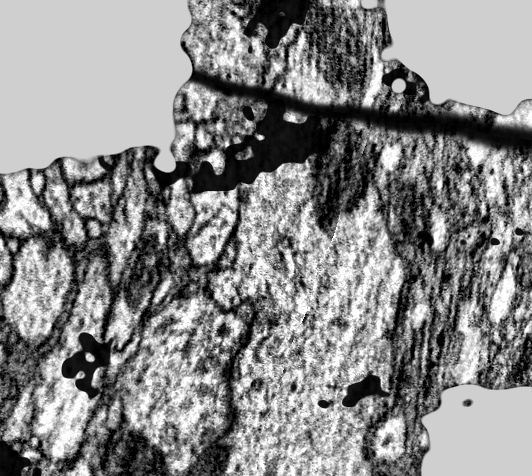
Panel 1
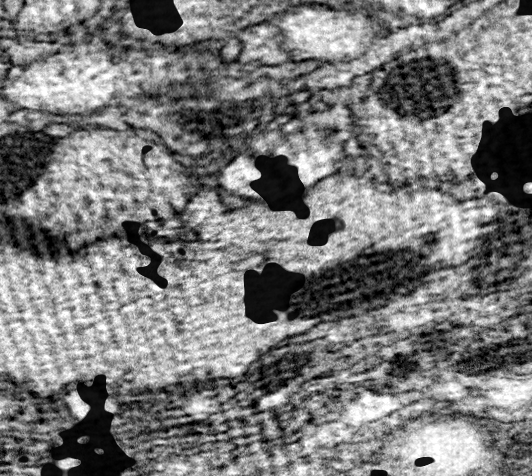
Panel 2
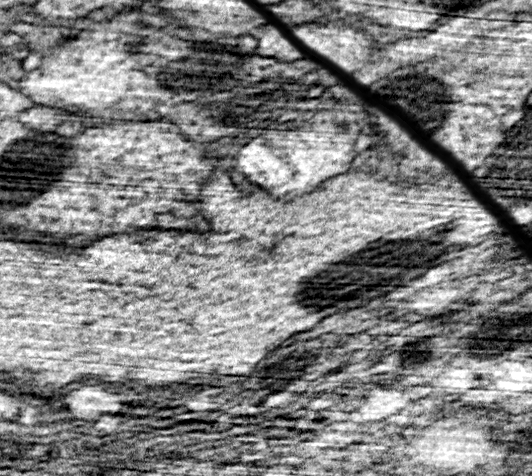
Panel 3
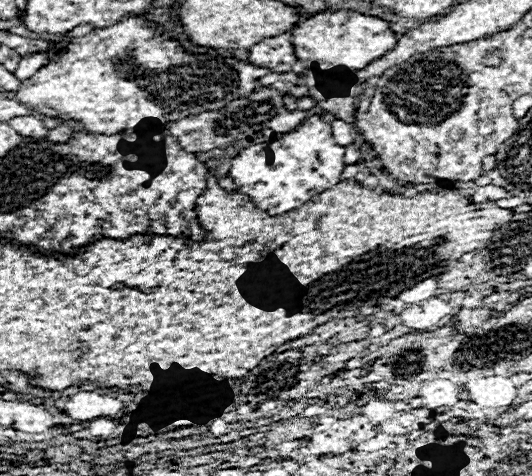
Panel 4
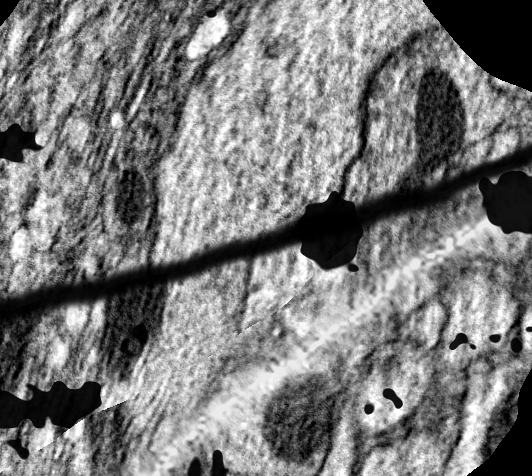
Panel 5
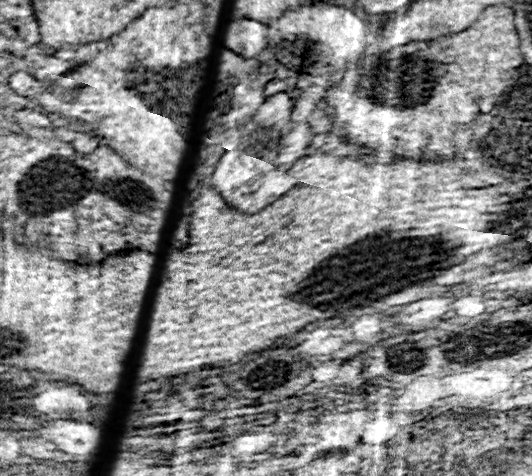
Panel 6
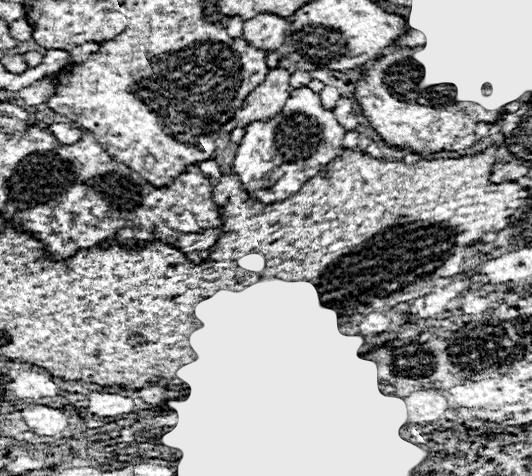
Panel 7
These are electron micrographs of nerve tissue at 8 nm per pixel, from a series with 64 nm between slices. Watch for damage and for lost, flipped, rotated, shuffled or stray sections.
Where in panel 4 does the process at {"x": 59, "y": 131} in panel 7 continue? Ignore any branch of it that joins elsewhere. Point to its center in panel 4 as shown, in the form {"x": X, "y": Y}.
{"x": 61, "y": 135}

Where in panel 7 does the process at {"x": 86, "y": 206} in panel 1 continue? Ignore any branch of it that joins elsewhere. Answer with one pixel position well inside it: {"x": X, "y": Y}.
{"x": 267, "y": 32}

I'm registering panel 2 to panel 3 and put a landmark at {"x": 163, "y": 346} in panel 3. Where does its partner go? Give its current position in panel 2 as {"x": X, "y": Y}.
{"x": 158, "y": 348}

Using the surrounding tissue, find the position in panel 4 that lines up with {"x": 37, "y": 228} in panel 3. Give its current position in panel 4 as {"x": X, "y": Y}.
{"x": 34, "y": 231}

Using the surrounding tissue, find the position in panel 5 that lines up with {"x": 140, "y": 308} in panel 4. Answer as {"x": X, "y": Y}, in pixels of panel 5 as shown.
{"x": 279, "y": 129}

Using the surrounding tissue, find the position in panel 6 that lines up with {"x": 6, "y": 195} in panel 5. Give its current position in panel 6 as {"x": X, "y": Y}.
{"x": 346, "y": 470}

